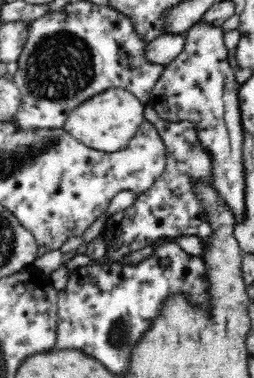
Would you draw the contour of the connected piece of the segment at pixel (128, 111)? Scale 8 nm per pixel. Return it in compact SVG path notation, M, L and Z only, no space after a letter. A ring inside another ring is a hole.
M110 88L76 106L67 117L63 127L73 138L79 139L85 146L91 147L93 150L112 153L116 150L123 150L131 138L137 134L139 126L145 121L145 117L143 117L145 105L131 91Z

